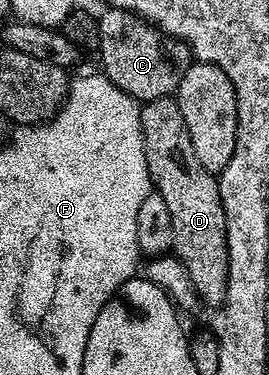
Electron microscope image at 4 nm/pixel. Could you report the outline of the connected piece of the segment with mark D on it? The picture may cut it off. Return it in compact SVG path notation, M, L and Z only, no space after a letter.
M173 96L145 102L141 106L141 111L142 156L150 172L153 188L164 199L164 203L168 203L168 212L172 214L173 256L177 257L180 263L184 263L199 302L203 306L205 304L214 305L214 307L221 306L226 300L226 284L228 283L228 243L226 242L224 203L220 203L218 178L201 165L200 159L196 159L196 151L192 148L192 139L184 123L184 115L180 115L180 107Z

